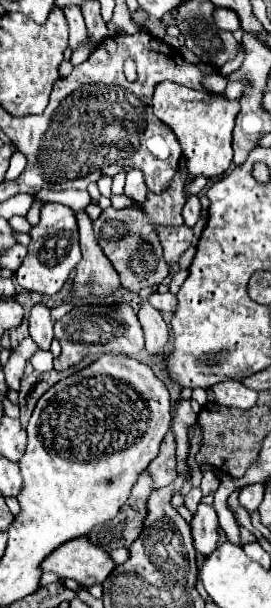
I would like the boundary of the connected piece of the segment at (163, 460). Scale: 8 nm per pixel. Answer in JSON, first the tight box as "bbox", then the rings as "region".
{"bbox":[148,431,176,489],"region":[[[168,431],[168,435],[164,437],[162,445],[160,445],[160,453],[158,457],[152,461],[152,465],[148,467],[150,471],[150,477],[154,481],[154,489],[158,487],[166,487],[170,485],[170,481],[176,479],[176,459],[174,459],[174,449],[176,449],[176,443],[174,443],[174,435],[172,431]]]}

